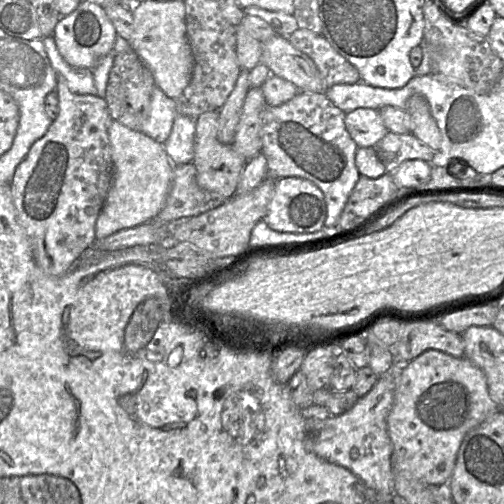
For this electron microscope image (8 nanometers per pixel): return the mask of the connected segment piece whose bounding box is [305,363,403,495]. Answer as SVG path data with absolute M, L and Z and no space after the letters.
M394 363L386 373L379 376L375 386L365 396L360 397L347 412L323 419L305 419L306 446L310 451L330 463L346 468L366 486L383 495L395 495L394 468L391 463L393 445L388 434L387 417L393 406L397 377L401 365L403 364Z

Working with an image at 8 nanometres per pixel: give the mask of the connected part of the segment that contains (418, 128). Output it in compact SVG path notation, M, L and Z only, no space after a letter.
M412 95L404 108L410 118L410 133L434 151L439 151L442 143L437 123L430 113L424 96Z

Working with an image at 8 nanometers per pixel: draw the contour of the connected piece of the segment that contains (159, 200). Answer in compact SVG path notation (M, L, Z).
M112 120L108 129L113 178L96 220L96 240L120 230L137 227L156 219L169 194L174 166L164 146L147 135Z

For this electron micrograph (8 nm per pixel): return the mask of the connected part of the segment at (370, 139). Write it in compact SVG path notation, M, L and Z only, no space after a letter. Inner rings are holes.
M371 108L346 113L345 126L359 148L374 147L388 133L379 110Z

